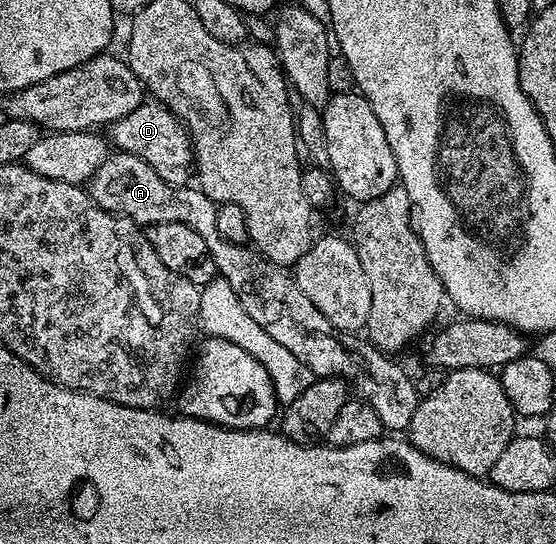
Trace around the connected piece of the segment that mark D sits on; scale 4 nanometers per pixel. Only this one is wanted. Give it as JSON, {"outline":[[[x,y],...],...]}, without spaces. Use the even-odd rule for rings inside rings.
{"outline":[[[144,101],[140,105],[136,105],[136,109],[132,109],[132,113],[109,124],[109,131],[109,142],[117,150],[140,157],[140,161],[144,161],[152,169],[156,169],[156,173],[160,173],[160,177],[164,177],[164,181],[168,181],[168,185],[184,187],[191,182],[196,171],[194,144],[191,143],[183,123],[164,104],[157,101]]]}

